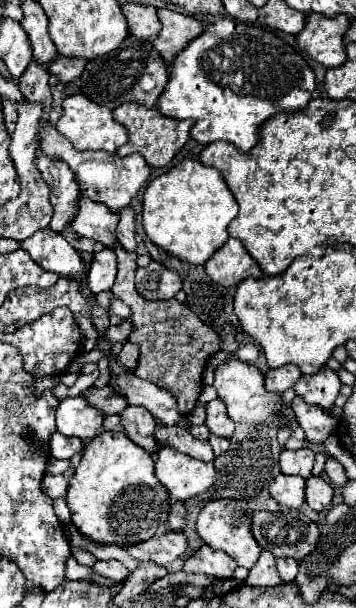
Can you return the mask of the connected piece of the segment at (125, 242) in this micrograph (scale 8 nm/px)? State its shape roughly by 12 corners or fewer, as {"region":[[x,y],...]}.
{"region":[[123,208],[117,226],[117,242],[135,252],[133,210]]}

